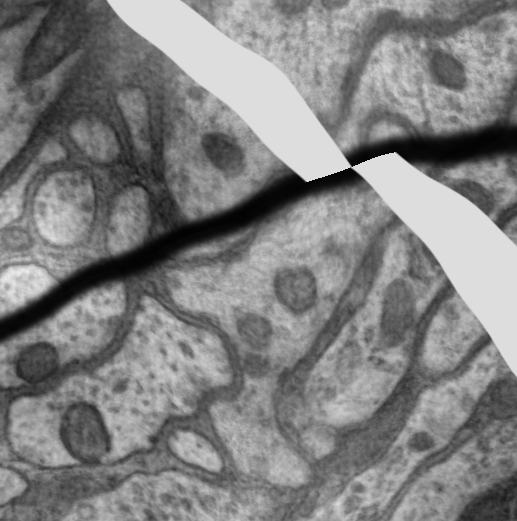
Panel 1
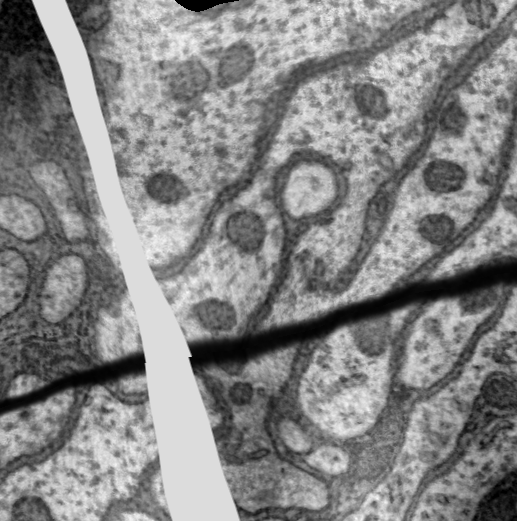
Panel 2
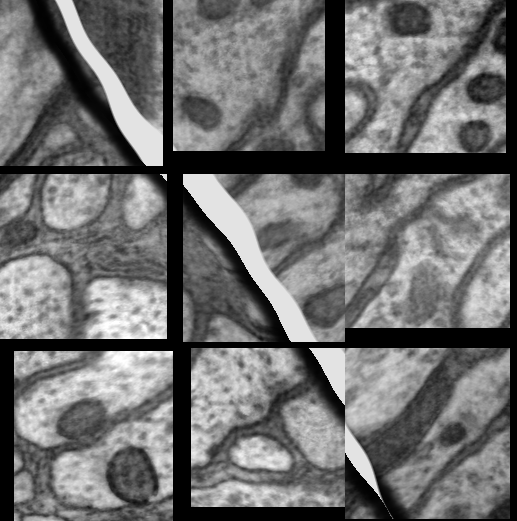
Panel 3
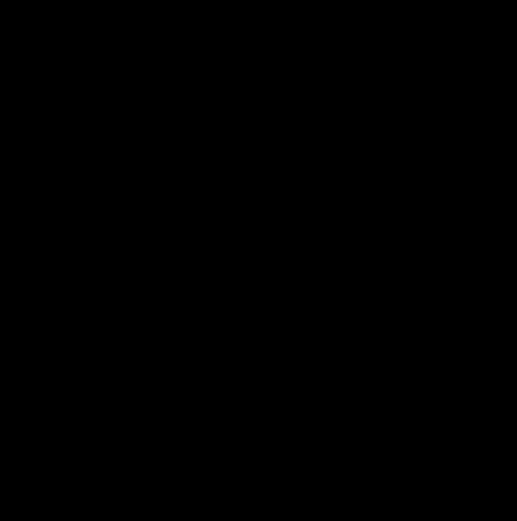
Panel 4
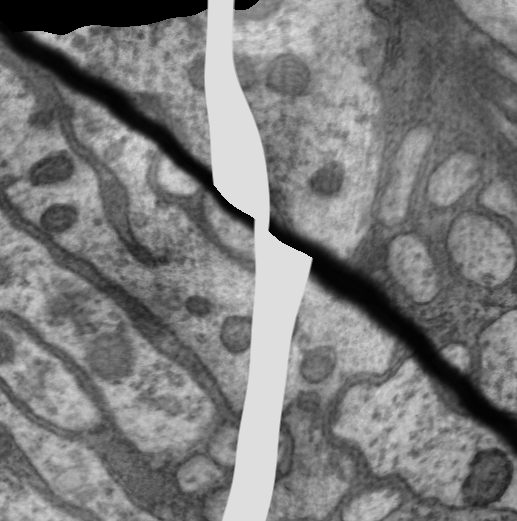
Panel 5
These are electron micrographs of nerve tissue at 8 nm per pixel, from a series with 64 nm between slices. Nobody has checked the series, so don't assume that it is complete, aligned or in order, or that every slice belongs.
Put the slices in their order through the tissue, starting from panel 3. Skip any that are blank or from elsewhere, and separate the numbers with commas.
3, 1, 2, 5

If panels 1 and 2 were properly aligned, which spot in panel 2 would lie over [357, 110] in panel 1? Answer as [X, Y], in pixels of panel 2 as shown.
[273, 166]

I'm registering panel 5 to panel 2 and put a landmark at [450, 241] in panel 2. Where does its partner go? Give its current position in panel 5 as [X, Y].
[42, 233]

